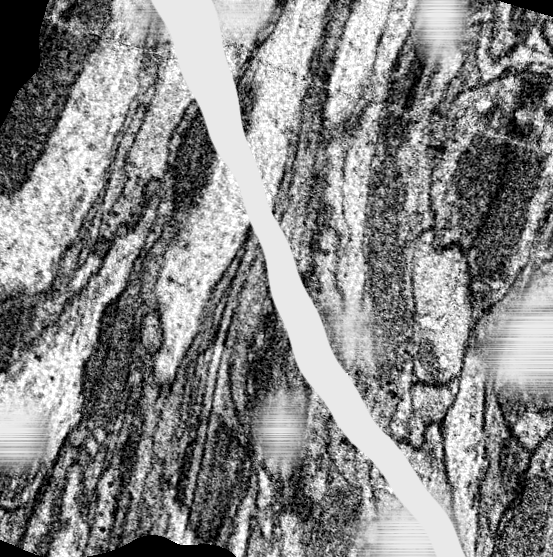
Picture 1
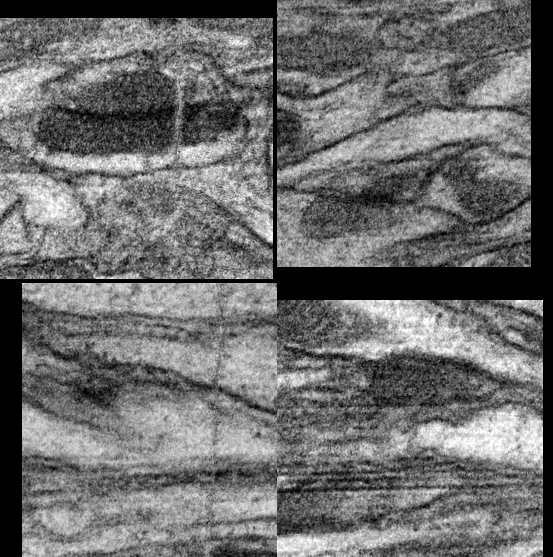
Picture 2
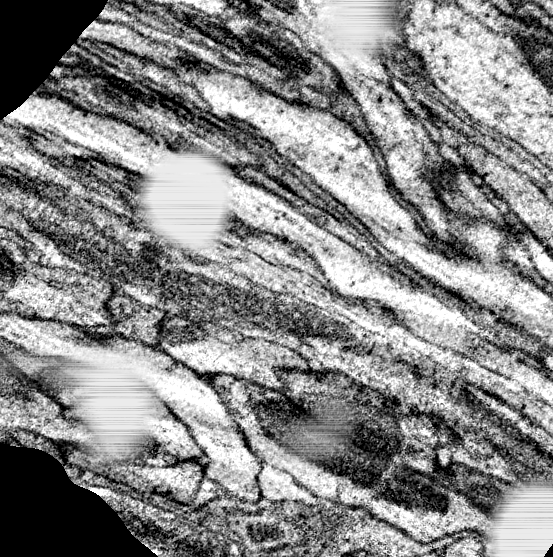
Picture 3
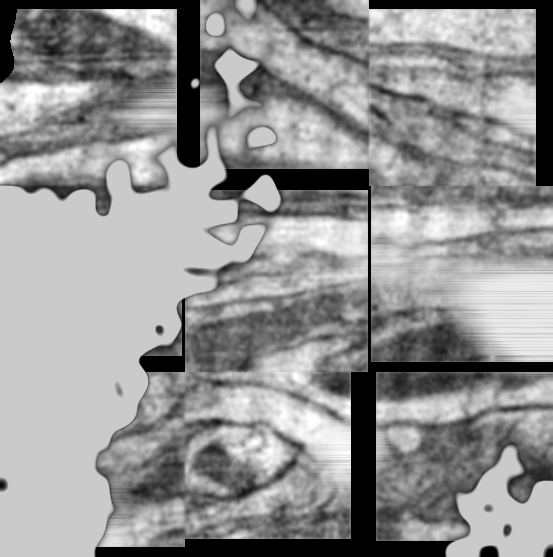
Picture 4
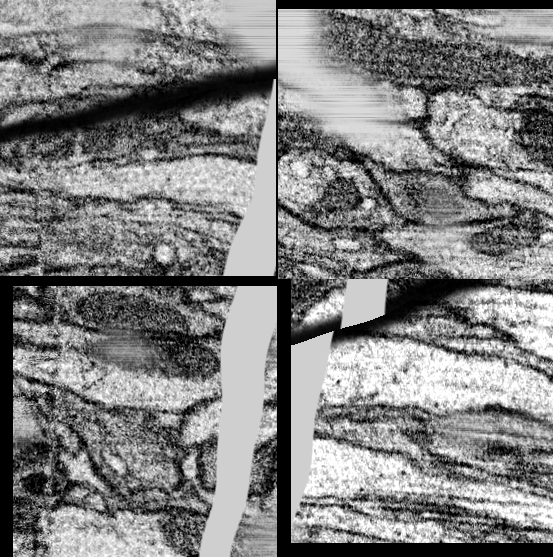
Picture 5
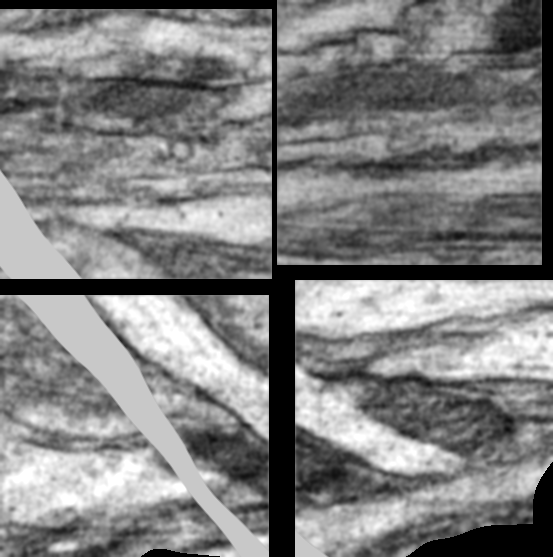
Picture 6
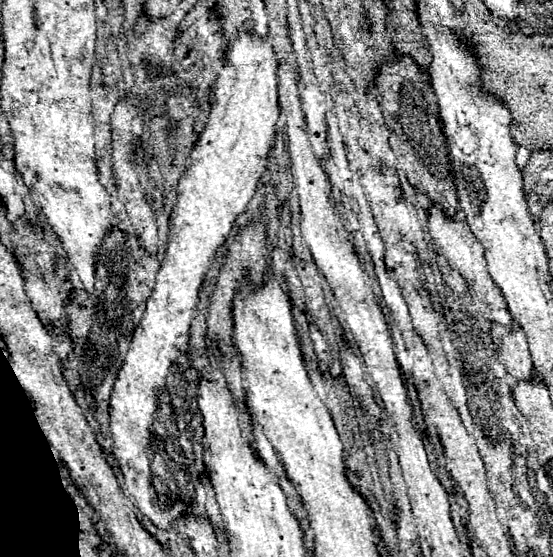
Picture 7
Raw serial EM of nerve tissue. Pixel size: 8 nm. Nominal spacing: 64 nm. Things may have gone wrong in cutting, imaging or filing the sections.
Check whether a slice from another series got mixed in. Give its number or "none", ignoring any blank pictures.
none

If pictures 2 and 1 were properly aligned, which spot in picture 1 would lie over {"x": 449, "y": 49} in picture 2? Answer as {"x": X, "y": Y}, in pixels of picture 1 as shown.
{"x": 397, "y": 385}

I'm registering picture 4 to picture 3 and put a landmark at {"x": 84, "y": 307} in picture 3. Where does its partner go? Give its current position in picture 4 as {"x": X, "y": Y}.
{"x": 161, "y": 396}

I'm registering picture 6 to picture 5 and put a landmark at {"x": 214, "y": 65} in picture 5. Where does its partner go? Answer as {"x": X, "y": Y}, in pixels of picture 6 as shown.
{"x": 175, "y": 412}

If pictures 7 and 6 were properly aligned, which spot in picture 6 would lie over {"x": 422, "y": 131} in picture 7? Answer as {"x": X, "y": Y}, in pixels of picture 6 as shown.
{"x": 156, "y": 101}

